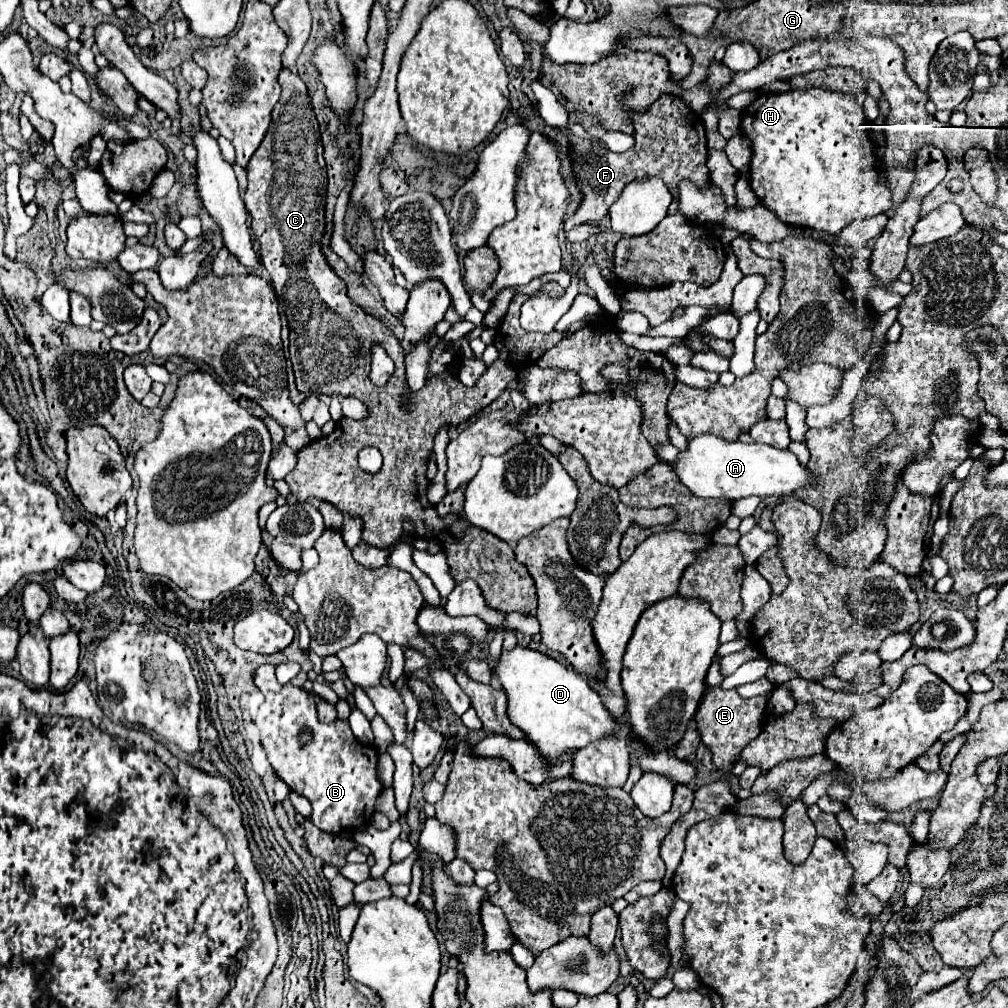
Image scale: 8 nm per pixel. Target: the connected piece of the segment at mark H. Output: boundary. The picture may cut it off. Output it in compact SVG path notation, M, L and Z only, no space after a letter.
M805 88L805 90L789 90L789 92L767 92L767 94L759 94L743 112L741 112L741 132L745 132L745 136L749 138L751 142L751 188L753 192L757 194L759 202L773 210L781 222L785 224L793 224L793 226L805 226L805 228L815 228L815 230L825 230L825 232L831 232L831 234L839 234L845 226L849 226L851 222L855 220L861 220L861 218L869 218L873 214L881 214L881 212L887 212L891 206L893 206L893 200L891 200L891 190L889 190L889 184L881 180L879 176L879 158L875 152L863 152L863 150L871 150L869 146L875 146L873 142L869 142L869 134L867 134L867 128L865 126L867 120L863 116L863 110L861 110L861 100L853 94L845 94L845 92L833 92L833 90L819 90L819 88Z

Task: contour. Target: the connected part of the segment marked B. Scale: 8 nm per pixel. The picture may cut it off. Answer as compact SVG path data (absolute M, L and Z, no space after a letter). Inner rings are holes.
M263 664L255 672L255 686L265 694L265 702L255 716L255 724L261 730L261 744L273 770L289 784L291 790L305 796L313 804L313 824L329 834L341 830L359 830L367 826L375 812L375 802L383 790L377 778L377 750L361 744L347 720L335 720L323 724L317 718L313 698L293 684L281 686L275 676L273 664ZM303 728L313 730L313 742L303 746L297 734Z

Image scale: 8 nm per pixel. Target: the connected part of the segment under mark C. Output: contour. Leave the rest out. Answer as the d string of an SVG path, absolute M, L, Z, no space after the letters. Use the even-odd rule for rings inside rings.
M281 70L279 84L283 92L273 108L269 134L265 134L247 166L249 186L243 200L253 218L251 230L261 244L261 262L271 274L289 322L289 352L297 388L301 392L315 392L315 386L325 386L325 392L331 388L327 394L351 394L365 402L369 410L365 420L341 418L333 434L321 436L301 448L297 452L297 466L285 476L285 482L299 502L315 498L333 504L339 512L361 518L363 540L377 548L389 548L399 542L403 522L413 522L413 538L439 536L447 554L449 572L457 584L469 578L475 580L487 606L493 610L535 614L535 582L525 566L515 560L513 548L469 524L463 514L439 516L437 508L427 500L429 480L425 478L435 434L443 426L467 422L497 400L509 382L517 378L517 372L507 362L495 360L471 388L463 386L455 374L445 370L429 376L423 390L409 392L401 342L383 320L363 312L349 300L345 282L333 272L321 252L327 210L351 178L351 162L359 156L359 132L355 124L345 128L345 120L333 112L317 112L321 114L317 116L311 108L305 82L291 70ZM371 342L383 344L395 362L395 374L383 388L377 388L369 380ZM343 372L349 374L343 376ZM361 446L381 446L383 468L377 474L367 474L357 466L357 450Z

